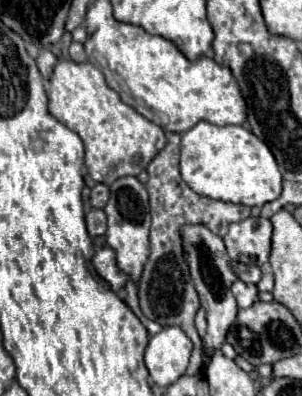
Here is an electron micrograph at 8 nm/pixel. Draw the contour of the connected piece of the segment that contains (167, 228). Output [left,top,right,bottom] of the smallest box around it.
[138,133,250,347]

